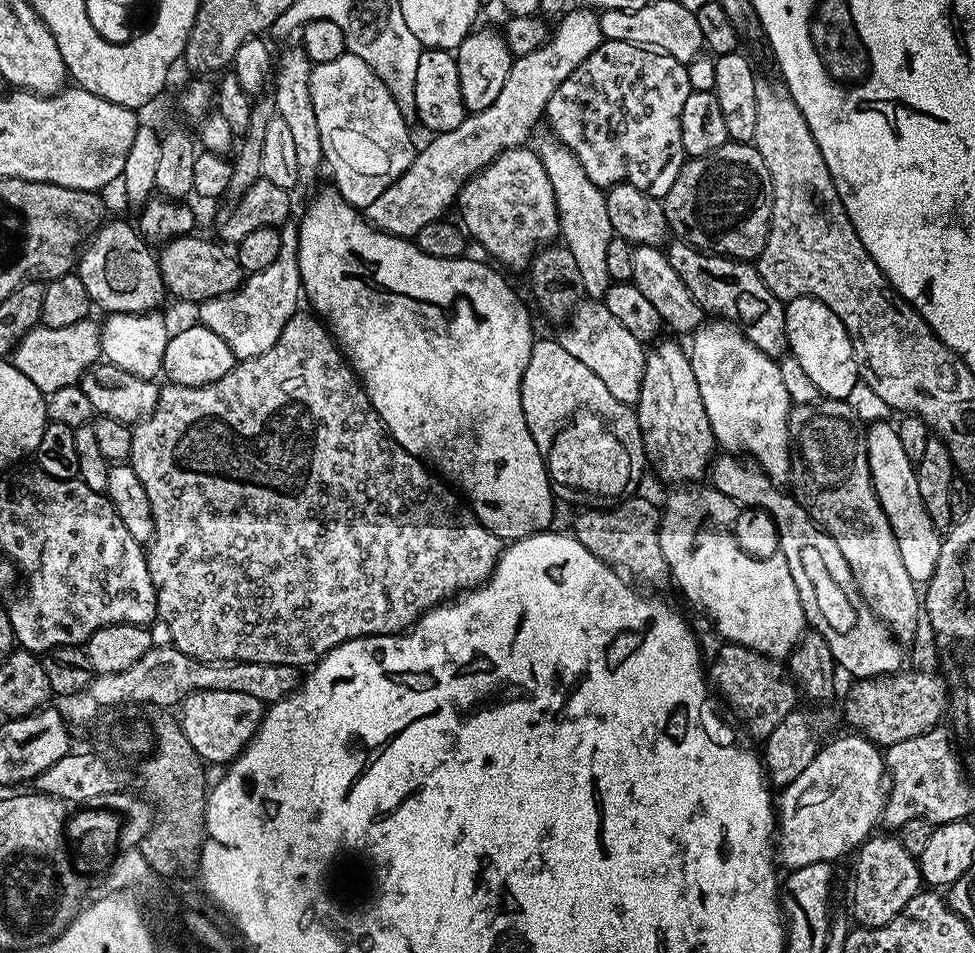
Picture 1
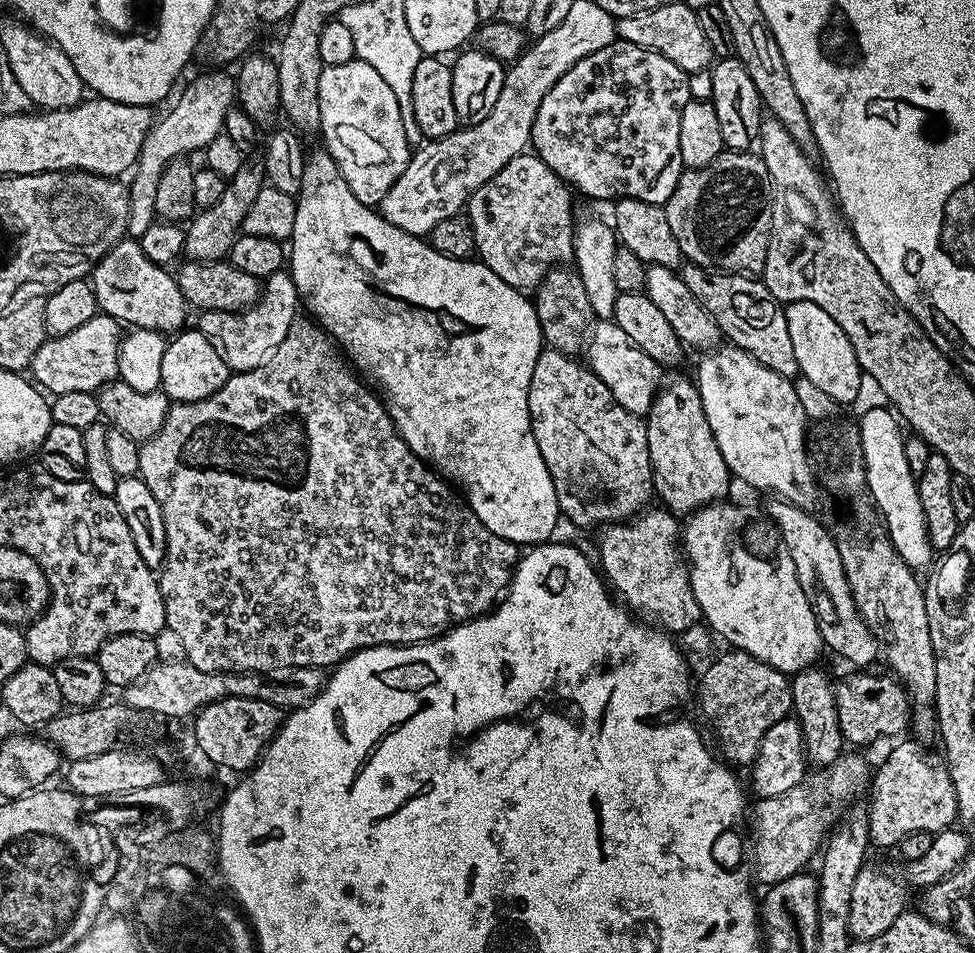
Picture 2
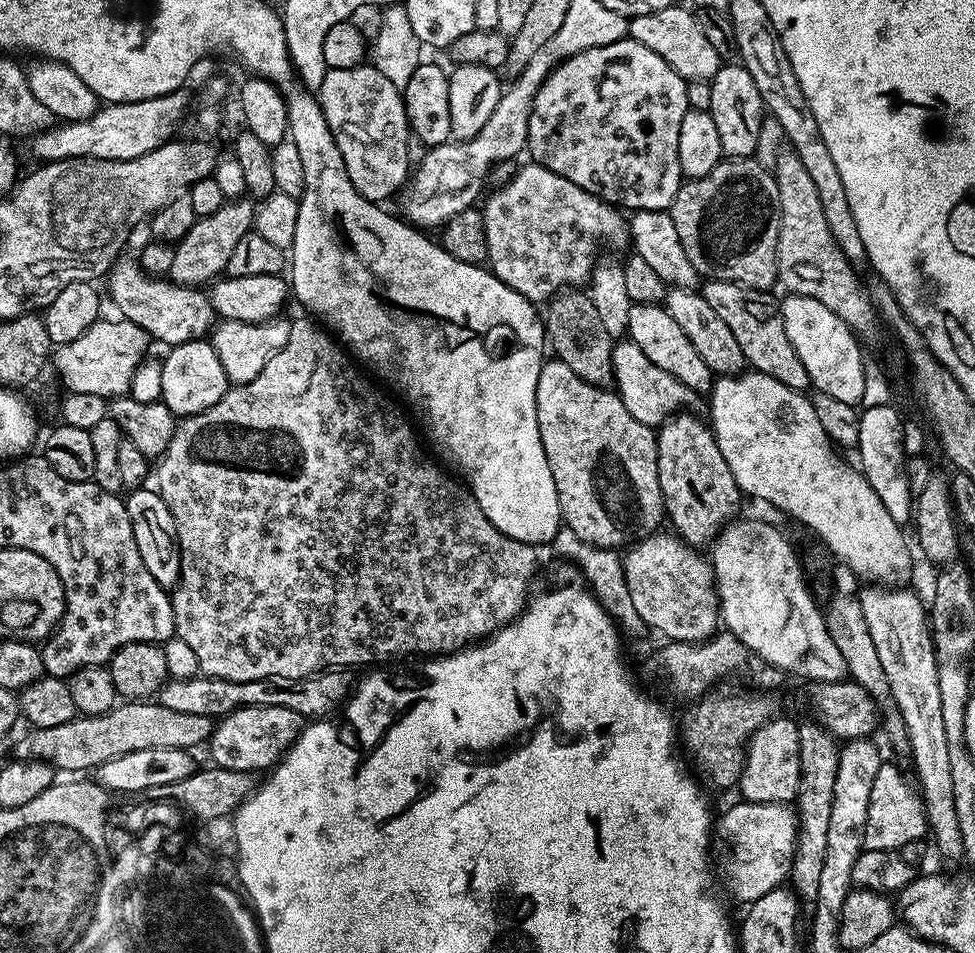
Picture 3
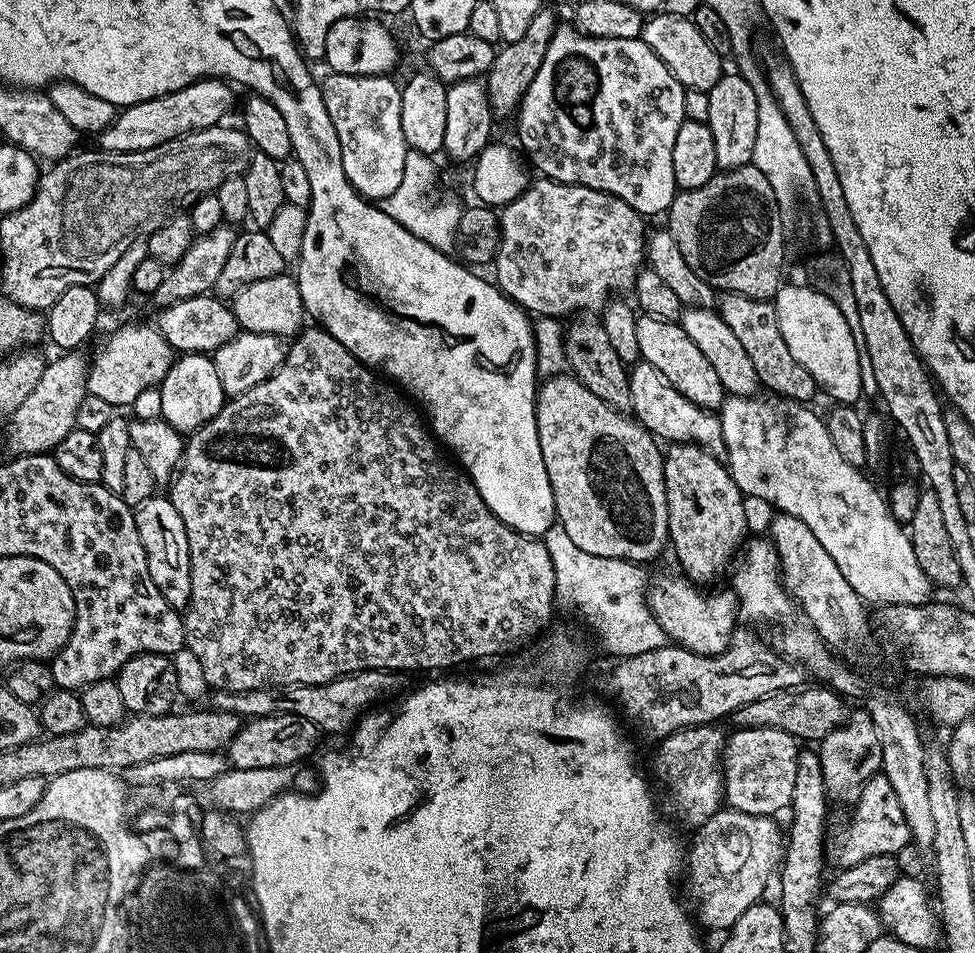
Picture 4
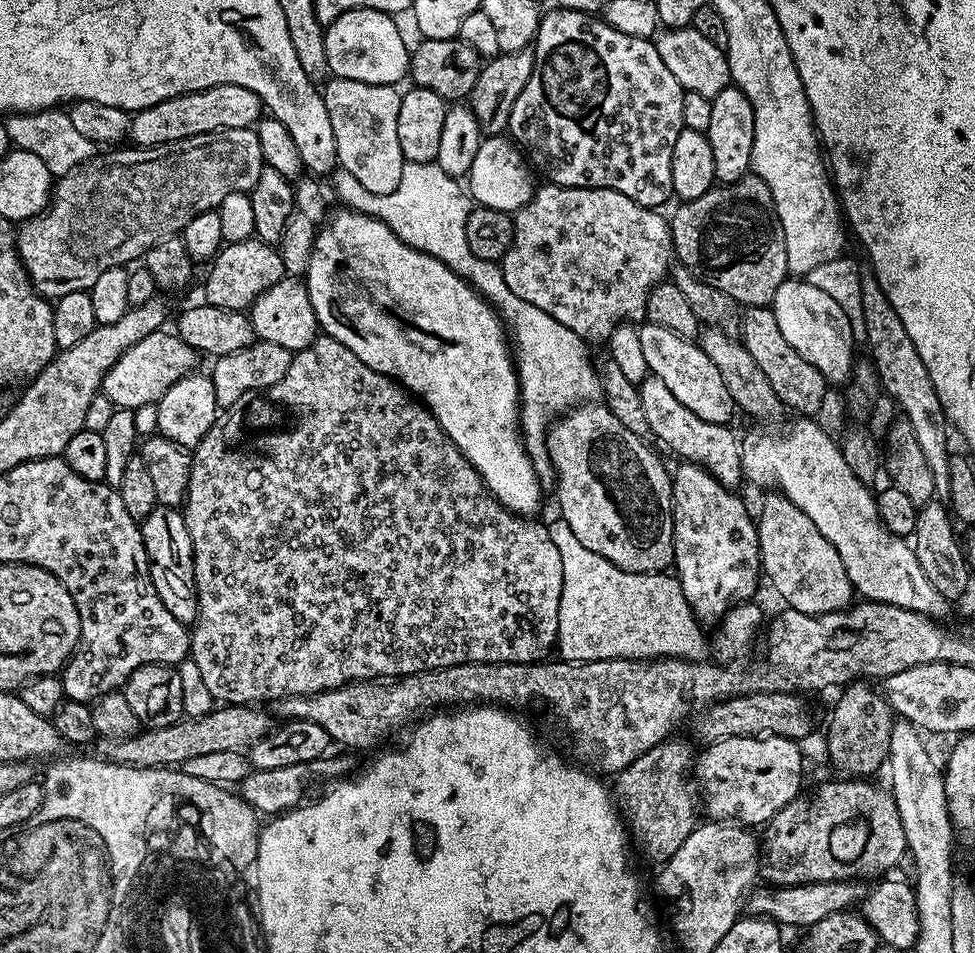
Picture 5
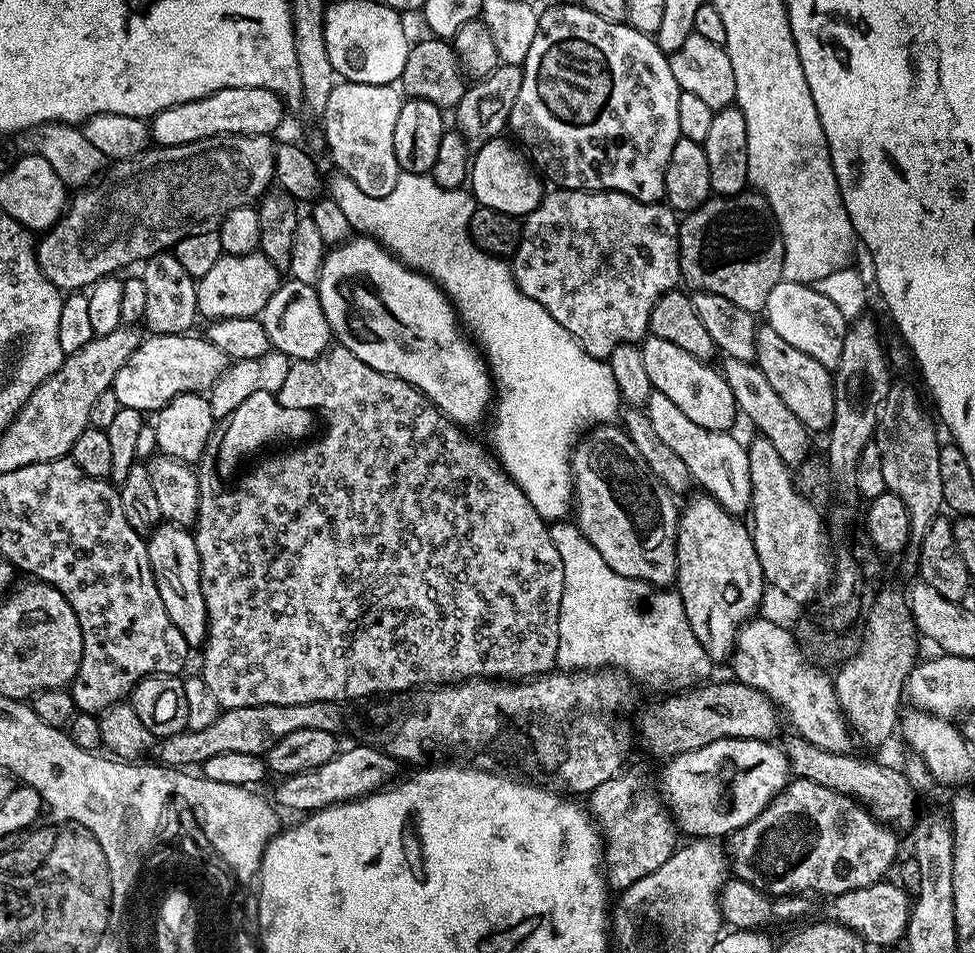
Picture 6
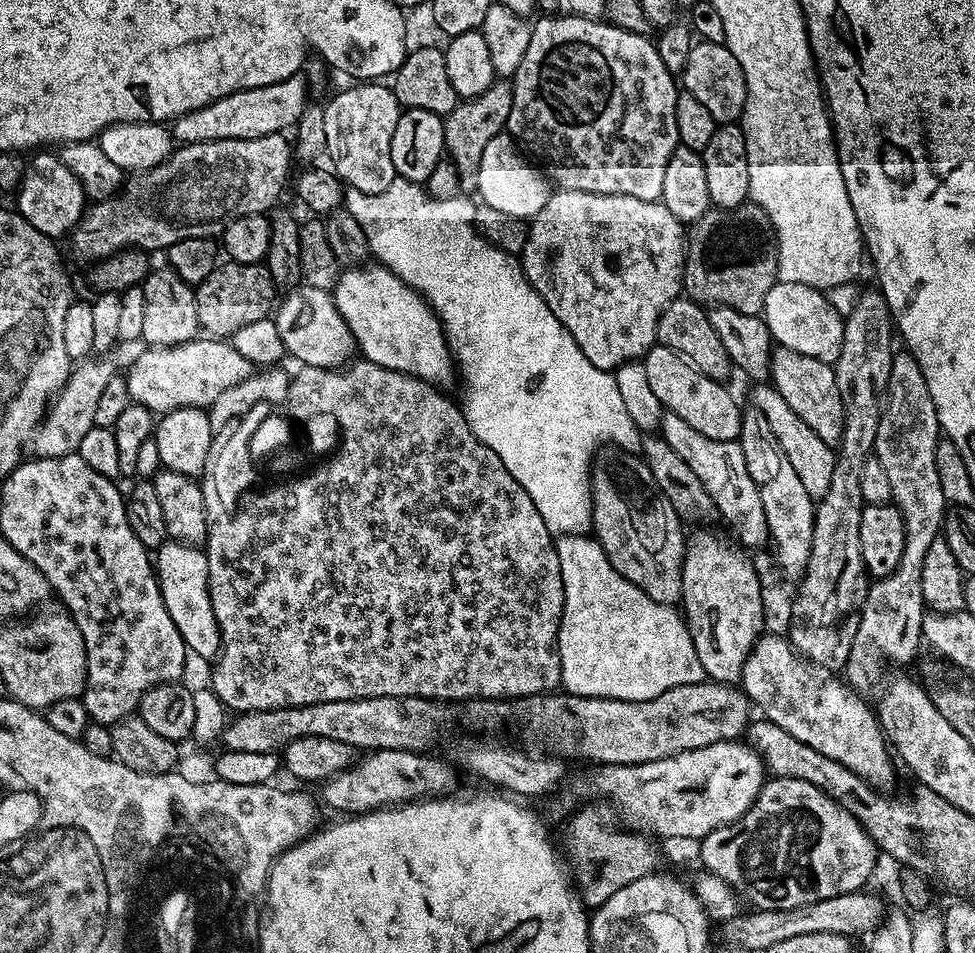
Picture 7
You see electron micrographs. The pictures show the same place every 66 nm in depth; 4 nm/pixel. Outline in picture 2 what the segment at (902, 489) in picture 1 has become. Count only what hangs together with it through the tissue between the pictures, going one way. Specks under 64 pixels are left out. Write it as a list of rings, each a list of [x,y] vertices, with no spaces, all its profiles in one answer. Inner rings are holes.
[[[880,407],[860,416],[858,423],[869,497],[882,517],[888,539],[896,553],[909,568],[921,570],[933,561],[934,549],[930,546],[929,534],[926,533],[925,514],[918,499],[917,477],[909,470],[909,463],[906,462],[906,436],[905,433],[902,434],[901,421],[889,407]]]

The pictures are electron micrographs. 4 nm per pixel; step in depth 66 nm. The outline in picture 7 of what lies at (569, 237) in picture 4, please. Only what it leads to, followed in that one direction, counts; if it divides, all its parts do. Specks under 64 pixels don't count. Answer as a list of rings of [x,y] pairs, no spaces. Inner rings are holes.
[[[556,190],[549,195],[545,204],[538,210],[536,216],[531,217],[528,226],[528,241],[522,253],[524,273],[528,281],[538,290],[538,294],[550,306],[554,318],[566,326],[566,330],[578,342],[582,354],[594,362],[594,366],[605,370],[615,370],[624,364],[643,361],[644,355],[656,344],[656,331],[658,330],[658,318],[666,306],[670,306],[672,300],[681,295],[684,283],[684,253],[686,251],[686,228],[681,224],[666,206],[654,200],[642,198],[630,198],[629,196],[607,196],[606,194],[590,194],[578,190]]]

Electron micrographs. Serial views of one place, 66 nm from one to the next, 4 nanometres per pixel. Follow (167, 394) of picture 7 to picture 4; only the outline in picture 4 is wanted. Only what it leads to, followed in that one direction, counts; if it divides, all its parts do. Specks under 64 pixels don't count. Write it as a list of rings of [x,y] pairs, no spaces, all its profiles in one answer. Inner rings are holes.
[[[128,324],[125,328],[120,328],[112,337],[108,344],[104,344],[96,352],[96,357],[91,357],[88,366],[88,391],[87,395],[97,396],[114,406],[130,406],[142,394],[142,390],[155,388],[161,380],[166,378],[174,359],[174,350],[166,342],[166,338],[160,332],[159,327],[147,328],[144,324]]]

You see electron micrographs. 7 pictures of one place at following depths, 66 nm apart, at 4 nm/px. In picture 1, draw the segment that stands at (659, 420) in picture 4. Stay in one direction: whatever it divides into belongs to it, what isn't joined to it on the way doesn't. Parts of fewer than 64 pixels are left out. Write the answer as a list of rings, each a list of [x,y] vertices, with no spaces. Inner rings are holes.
[[[585,298],[577,304],[576,311],[570,317],[571,324],[572,328],[559,333],[561,346],[574,354],[578,362],[583,362],[589,370],[594,370],[594,374],[602,378],[606,390],[610,390],[610,394],[614,394],[618,402],[635,406],[642,390],[645,345],[634,338],[634,334],[630,334],[630,330],[626,330],[626,326],[622,326],[622,322],[618,322],[618,318],[614,318],[614,314],[610,314],[610,310],[606,310],[606,306],[596,298]]]

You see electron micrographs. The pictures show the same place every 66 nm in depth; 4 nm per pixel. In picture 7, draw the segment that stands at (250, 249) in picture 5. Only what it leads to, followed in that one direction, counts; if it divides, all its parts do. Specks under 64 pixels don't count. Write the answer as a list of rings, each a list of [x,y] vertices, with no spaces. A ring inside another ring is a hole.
[[[264,262],[258,264],[221,263],[196,288],[198,322],[212,338],[231,338],[250,322],[269,319],[278,300],[278,291]]]

